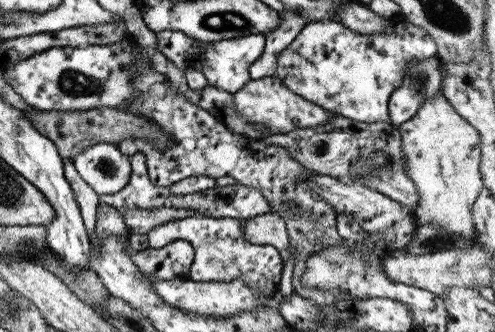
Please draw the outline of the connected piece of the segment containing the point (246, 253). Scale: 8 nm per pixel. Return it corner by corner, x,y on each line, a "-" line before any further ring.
195,215
156,226
146,233
146,238
148,246
154,249
159,248
162,242
185,240
193,248
193,261
186,275
191,281
230,283
240,278
250,290
270,294
280,283
285,263
273,246
248,243
242,235
242,221
242,219
214,219

